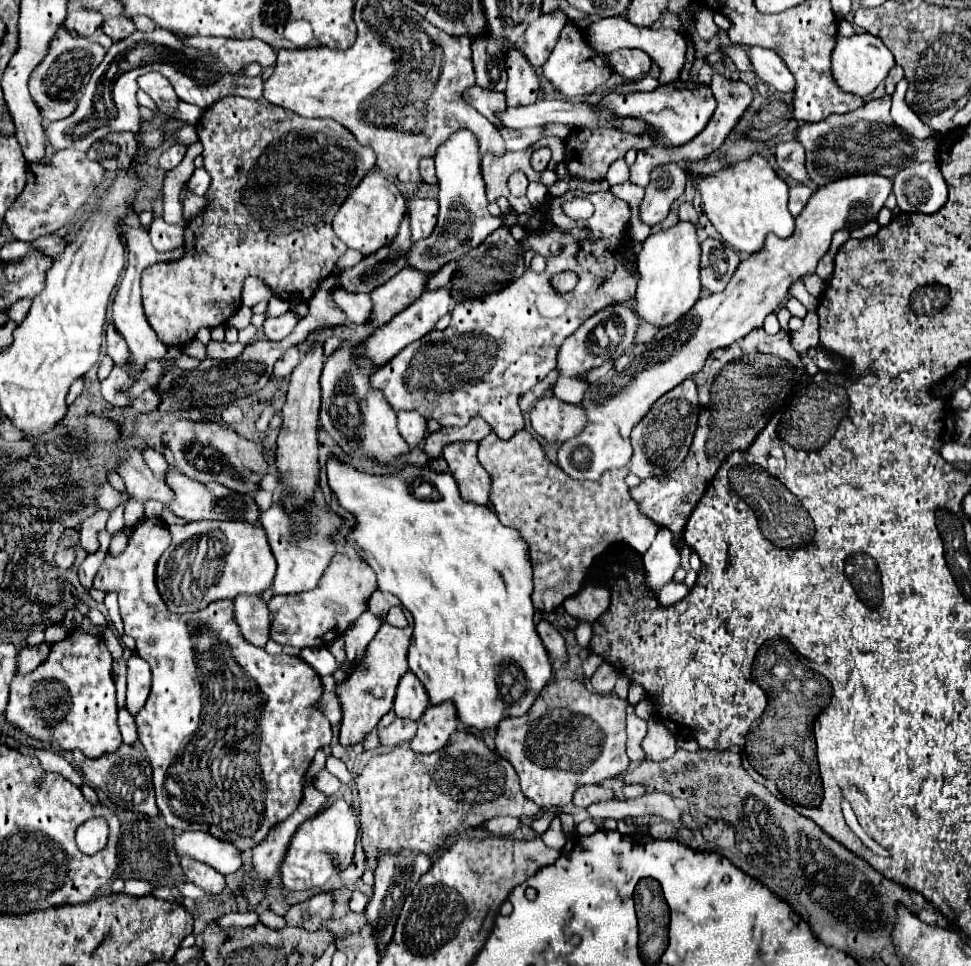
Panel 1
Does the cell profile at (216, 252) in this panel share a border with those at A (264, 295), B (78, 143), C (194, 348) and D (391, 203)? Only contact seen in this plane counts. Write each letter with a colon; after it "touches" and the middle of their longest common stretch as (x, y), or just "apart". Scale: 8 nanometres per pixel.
A: touches (257, 277)
B: touches (234, 94)
C: touches (188, 342)
D: touches (341, 204)

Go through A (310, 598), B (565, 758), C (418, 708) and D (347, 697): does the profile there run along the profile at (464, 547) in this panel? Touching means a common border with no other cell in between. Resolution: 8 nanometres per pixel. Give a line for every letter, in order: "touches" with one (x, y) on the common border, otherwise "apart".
A: touches (373, 571)
B: touches (529, 708)
C: touches (421, 685)
D: touches (410, 643)

